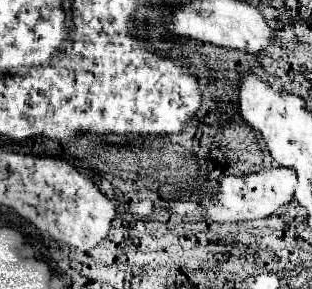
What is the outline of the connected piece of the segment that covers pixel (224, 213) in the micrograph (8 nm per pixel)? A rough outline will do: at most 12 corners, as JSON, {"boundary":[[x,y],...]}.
{"boundary":[[276,166],[222,176],[212,200],[174,200],[186,220],[266,218],[294,198],[296,174]]}

